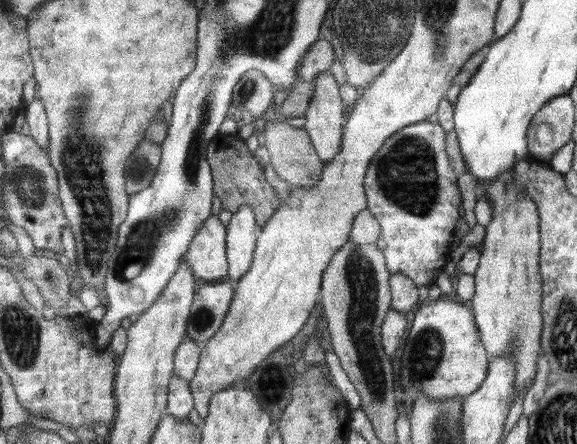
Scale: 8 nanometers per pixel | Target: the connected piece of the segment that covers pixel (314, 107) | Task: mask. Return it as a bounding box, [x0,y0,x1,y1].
[304,71,345,163]

